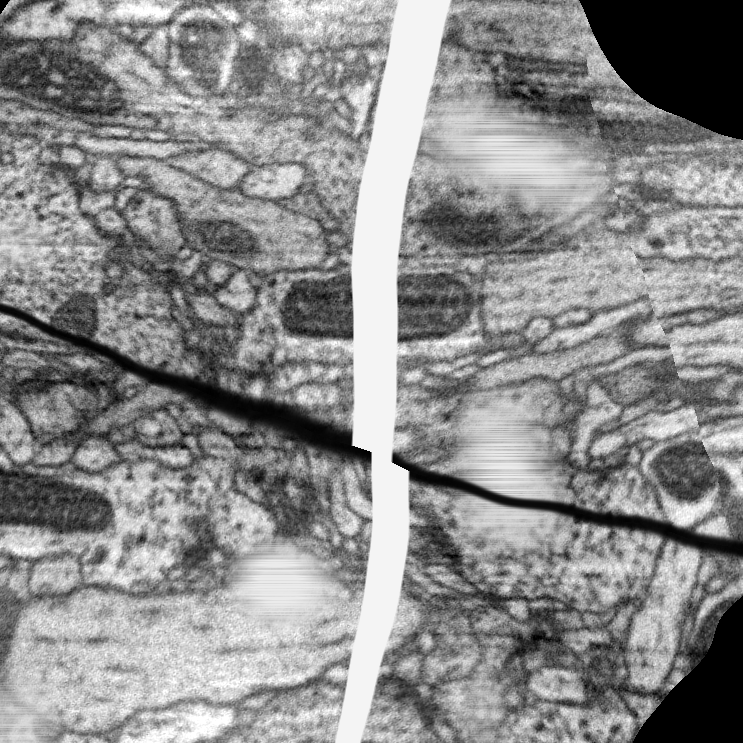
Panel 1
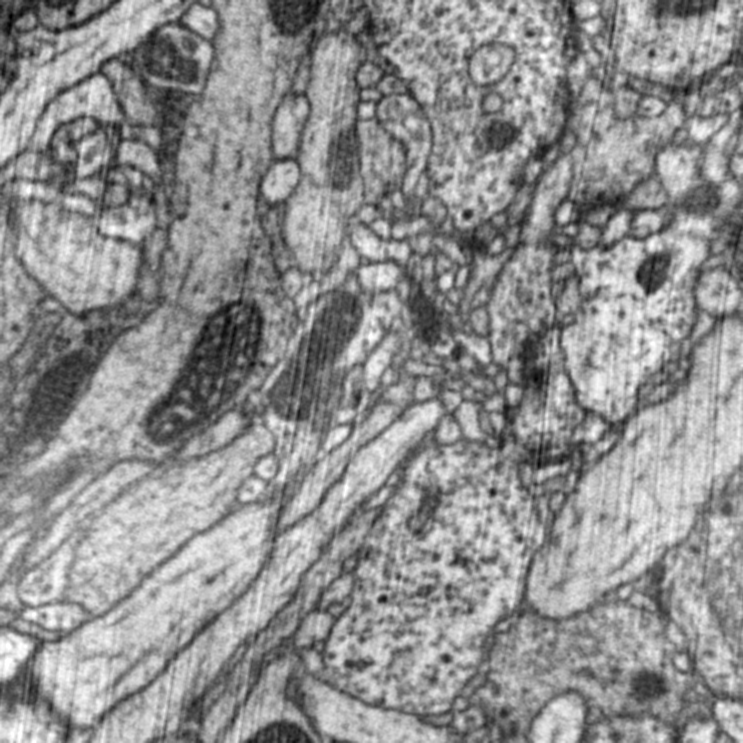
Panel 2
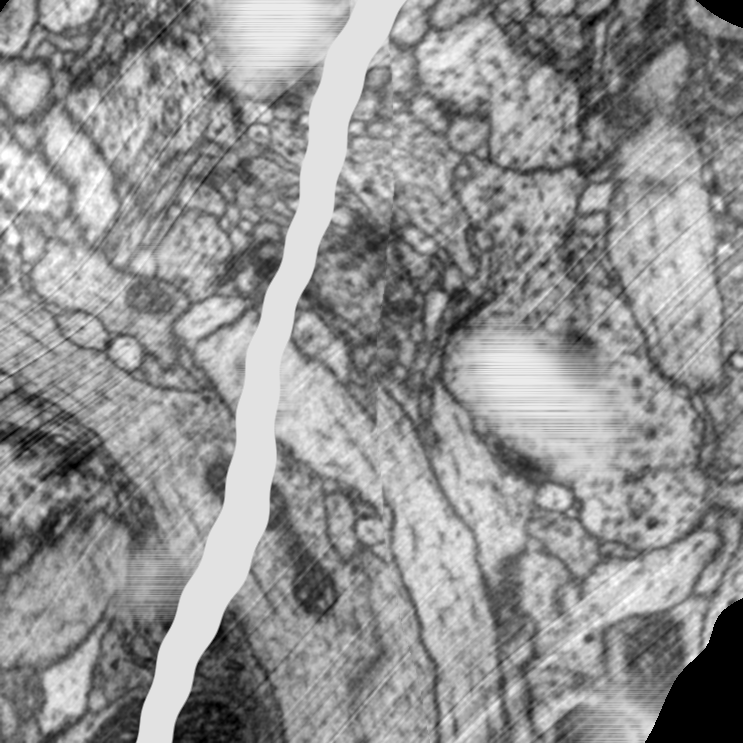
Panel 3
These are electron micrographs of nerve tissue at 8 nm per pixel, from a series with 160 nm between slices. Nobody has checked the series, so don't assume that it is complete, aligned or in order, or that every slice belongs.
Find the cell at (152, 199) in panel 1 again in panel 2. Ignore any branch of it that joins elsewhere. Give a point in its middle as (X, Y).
(382, 163)

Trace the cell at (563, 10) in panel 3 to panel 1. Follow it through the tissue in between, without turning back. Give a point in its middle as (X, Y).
(61, 573)

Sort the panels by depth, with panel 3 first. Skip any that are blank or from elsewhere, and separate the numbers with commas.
3, 2, 1

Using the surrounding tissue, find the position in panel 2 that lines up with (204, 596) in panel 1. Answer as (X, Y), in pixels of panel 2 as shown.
(647, 403)

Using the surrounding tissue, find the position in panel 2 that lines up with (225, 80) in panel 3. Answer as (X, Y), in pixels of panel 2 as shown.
(576, 111)

